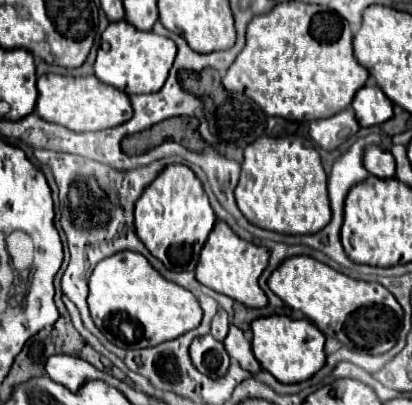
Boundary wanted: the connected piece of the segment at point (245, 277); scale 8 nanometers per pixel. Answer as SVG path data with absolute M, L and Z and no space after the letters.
M216 221L214 229L210 231L202 251L200 251L200 263L196 267L196 279L198 283L228 295L234 301L244 303L246 307L264 307L268 305L266 293L258 285L258 277L268 265L268 249L252 245L244 239L240 239L224 221Z

